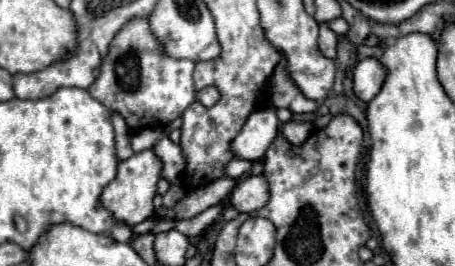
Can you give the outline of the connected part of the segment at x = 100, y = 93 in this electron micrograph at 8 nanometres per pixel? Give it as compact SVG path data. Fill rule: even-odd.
M134 19L110 43L102 71L88 87L88 93L108 109L120 113L130 131L136 133L144 127L154 127L154 121L168 125L194 103L196 89L192 83L192 71L192 61L172 59L164 53L160 41L148 27L148 19Z

